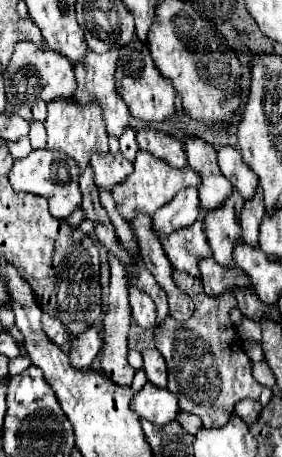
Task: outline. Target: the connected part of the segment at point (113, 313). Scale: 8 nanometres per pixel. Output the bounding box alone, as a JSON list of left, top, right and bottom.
[102,253,134,387]

